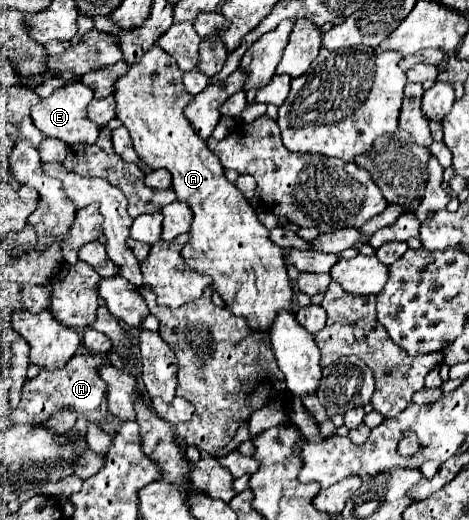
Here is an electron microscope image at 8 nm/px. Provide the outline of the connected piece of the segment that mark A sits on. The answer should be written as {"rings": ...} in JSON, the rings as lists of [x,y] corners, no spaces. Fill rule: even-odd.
{"rings":[[[158,44],[142,56],[138,64],[114,84],[116,116],[124,122],[138,156],[154,170],[164,168],[172,174],[172,190],[178,200],[186,202],[194,212],[190,224],[190,240],[182,248],[188,268],[210,274],[216,292],[236,316],[244,316],[254,330],[268,330],[278,310],[292,306],[292,288],[282,260],[282,248],[270,238],[260,224],[254,208],[244,194],[226,180],[220,160],[210,152],[192,124],[184,116],[184,108],[192,100],[182,86],[182,70],[174,58],[166,56]]]}

